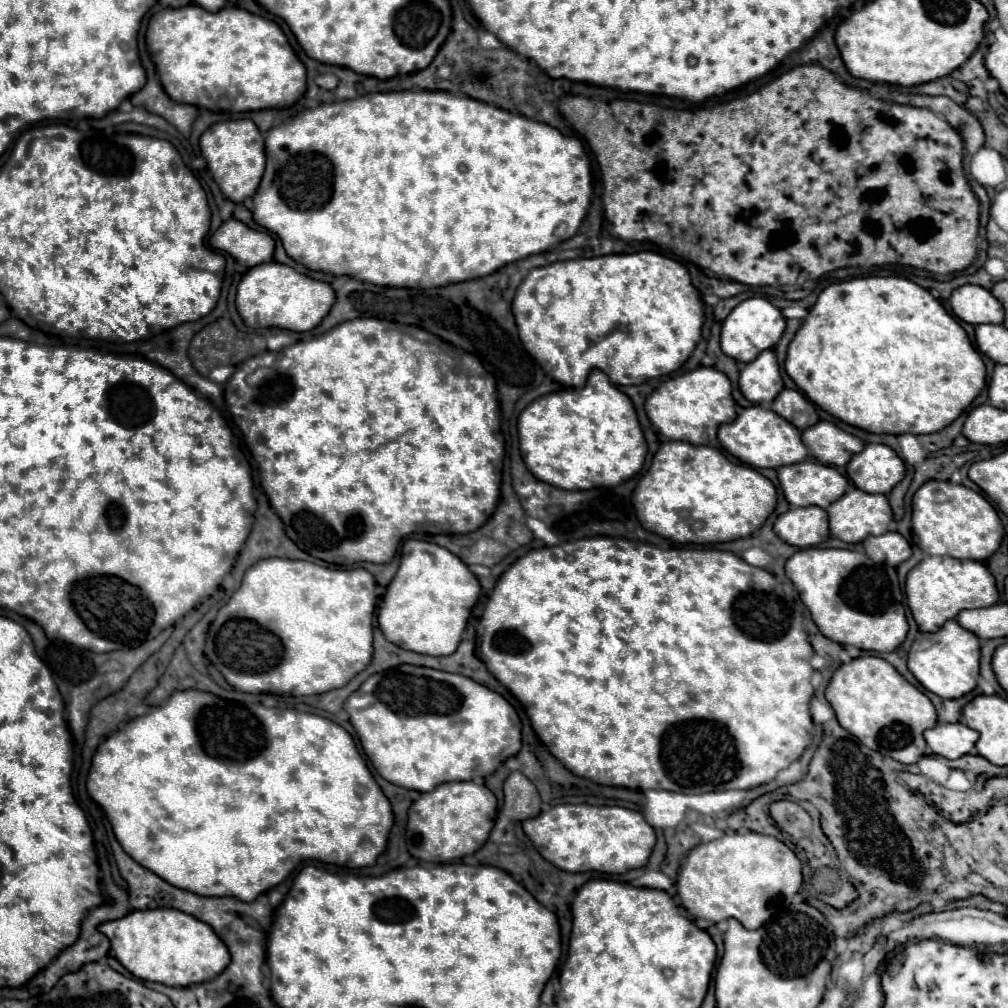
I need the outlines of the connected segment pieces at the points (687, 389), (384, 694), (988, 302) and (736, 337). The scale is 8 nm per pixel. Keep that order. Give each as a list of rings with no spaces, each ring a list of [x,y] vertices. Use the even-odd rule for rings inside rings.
[[[696,368],[662,382],[662,386],[648,396],[644,408],[650,422],[668,440],[682,440],[702,446],[710,444],[716,438],[718,428],[736,416],[736,402],[730,394],[730,380],[716,368]]]
[[[402,664],[370,676],[344,708],[376,772],[418,792],[432,792],[444,782],[486,778],[522,748],[520,718],[510,702],[462,674]]]
[[[974,284],[960,286],[950,296],[952,312],[968,324],[1000,324],[1004,320],[1002,304],[990,290]]]
[[[748,298],[740,302],[724,320],[720,346],[724,354],[728,354],[730,358],[748,364],[750,360],[754,360],[754,356],[758,356],[758,352],[764,352],[766,348],[774,348],[782,338],[784,330],[786,330],[786,318],[774,304],[770,304],[766,298]]]

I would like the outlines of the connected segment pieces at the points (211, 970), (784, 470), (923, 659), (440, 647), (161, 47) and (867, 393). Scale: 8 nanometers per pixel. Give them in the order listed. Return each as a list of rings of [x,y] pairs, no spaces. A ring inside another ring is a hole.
[[[174,908],[134,910],[128,916],[98,926],[112,944],[112,956],[136,978],[166,986],[192,986],[214,980],[228,964],[230,952],[202,920]]]
[[[812,460],[778,468],[778,480],[790,506],[828,508],[848,488],[848,480],[836,468]]]
[[[948,620],[934,634],[918,634],[910,654],[908,654],[908,670],[916,676],[916,680],[930,692],[940,698],[952,700],[972,692],[978,684],[980,676],[980,642],[972,632],[966,632],[956,620]]]
[[[410,538],[402,544],[400,568],[378,608],[378,624],[386,640],[404,650],[450,656],[462,640],[478,596],[480,582],[458,556],[438,544]]]
[[[198,4],[166,8],[150,18],[146,40],[164,92],[178,104],[202,106],[212,112],[216,112],[216,108],[222,112],[282,110],[294,106],[306,92],[306,68],[290,48],[280,26],[242,8],[222,8],[216,14],[206,12]]]
[[[868,276],[868,278],[854,278],[848,282],[836,282],[830,284],[826,290],[822,290],[822,294],[818,296],[816,304],[808,310],[808,316],[804,318],[800,330],[796,332],[794,340],[788,346],[788,356],[786,356],[786,364],[784,364],[788,376],[796,382],[796,386],[814,402],[818,404],[822,410],[830,412],[834,418],[874,432],[874,434],[932,434],[938,432],[942,428],[946,428],[948,424],[952,424],[972,402],[974,398],[982,392],[982,388],[986,386],[986,366],[980,358],[980,354],[976,352],[976,348],[972,346],[972,342],[968,340],[966,330],[944,310],[944,306],[924,288],[920,288],[918,284],[906,280],[906,278],[898,278],[898,276]]]

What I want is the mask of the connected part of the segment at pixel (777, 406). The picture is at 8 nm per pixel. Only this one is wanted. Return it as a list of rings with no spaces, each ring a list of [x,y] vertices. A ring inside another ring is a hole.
[[[788,388],[782,390],[772,402],[772,410],[778,412],[782,418],[786,418],[790,424],[794,424],[800,430],[810,428],[812,424],[818,422],[814,404],[798,390],[788,390]]]

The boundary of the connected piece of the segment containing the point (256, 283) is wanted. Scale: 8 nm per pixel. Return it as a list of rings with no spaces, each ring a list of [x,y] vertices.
[[[266,262],[250,268],[238,284],[236,306],[250,328],[286,328],[292,332],[308,332],[316,328],[336,302],[336,292],[328,282],[314,280],[278,262]]]

